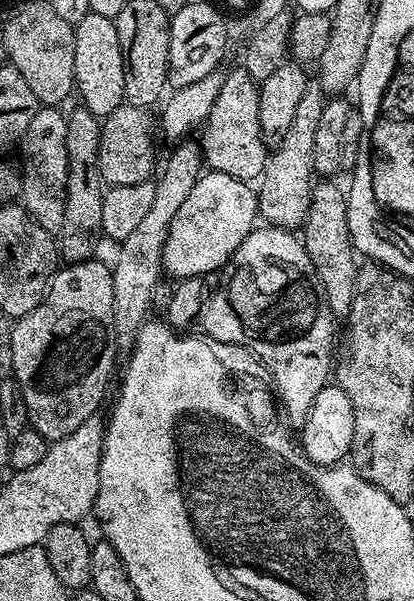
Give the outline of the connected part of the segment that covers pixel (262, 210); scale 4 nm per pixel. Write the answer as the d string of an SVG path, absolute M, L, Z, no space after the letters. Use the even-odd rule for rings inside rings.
M309 85L294 112L294 120L286 136L282 136L282 140L268 155L268 162L258 182L258 214L265 223L285 228L300 228L304 225L314 179L317 177L314 168L314 132L318 129L325 101L326 95L319 85Z

